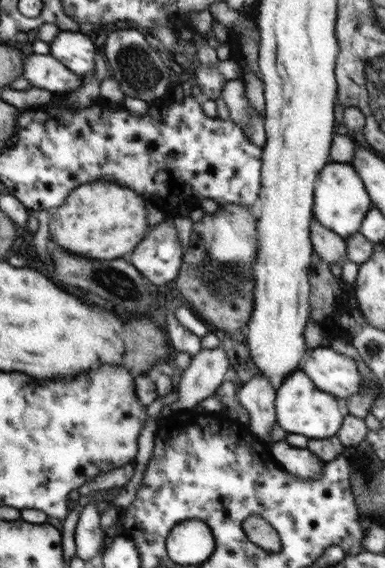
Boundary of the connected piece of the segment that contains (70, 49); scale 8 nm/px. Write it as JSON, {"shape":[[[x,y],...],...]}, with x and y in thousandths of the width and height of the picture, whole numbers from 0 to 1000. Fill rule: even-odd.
{"shape":[[[156,55],[127,77],[127,95],[210,134],[247,125],[247,90],[247,76],[205,56]]]}

